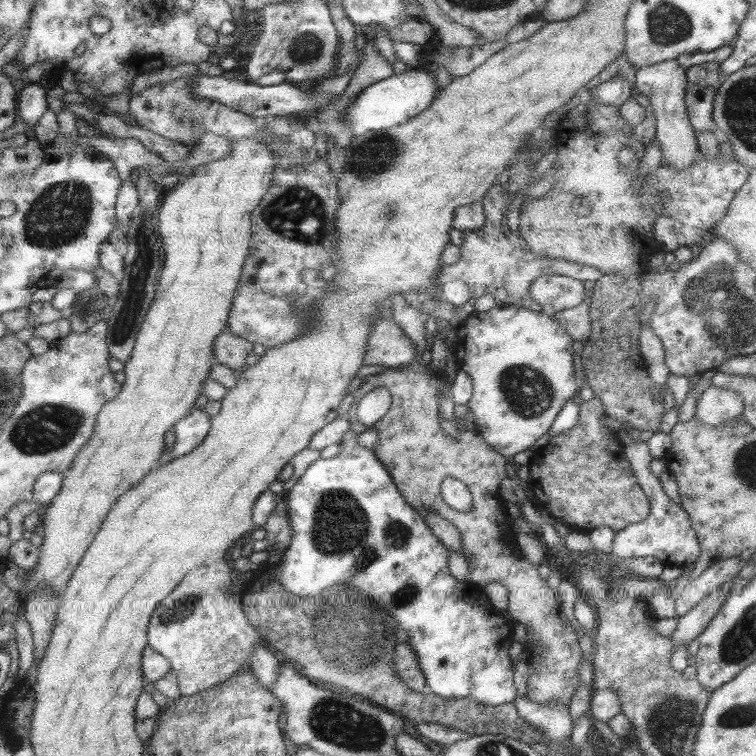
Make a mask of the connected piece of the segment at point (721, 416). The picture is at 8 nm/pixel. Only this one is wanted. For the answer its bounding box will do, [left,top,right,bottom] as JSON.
[693,384,742,427]

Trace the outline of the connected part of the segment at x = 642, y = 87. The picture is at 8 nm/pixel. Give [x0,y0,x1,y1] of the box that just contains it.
[627,60,697,171]

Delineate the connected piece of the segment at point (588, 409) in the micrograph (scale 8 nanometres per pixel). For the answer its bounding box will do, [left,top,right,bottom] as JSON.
[526,396,649,533]

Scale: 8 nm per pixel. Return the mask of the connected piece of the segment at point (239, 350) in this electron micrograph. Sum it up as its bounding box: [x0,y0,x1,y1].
[212,327,252,372]

